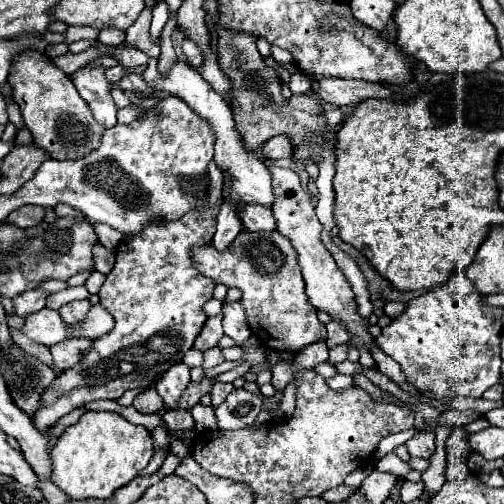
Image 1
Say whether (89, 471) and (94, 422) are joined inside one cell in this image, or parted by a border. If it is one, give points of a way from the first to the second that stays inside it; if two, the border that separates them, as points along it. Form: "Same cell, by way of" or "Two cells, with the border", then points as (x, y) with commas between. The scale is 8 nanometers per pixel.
Same cell, by way of (88, 471)

